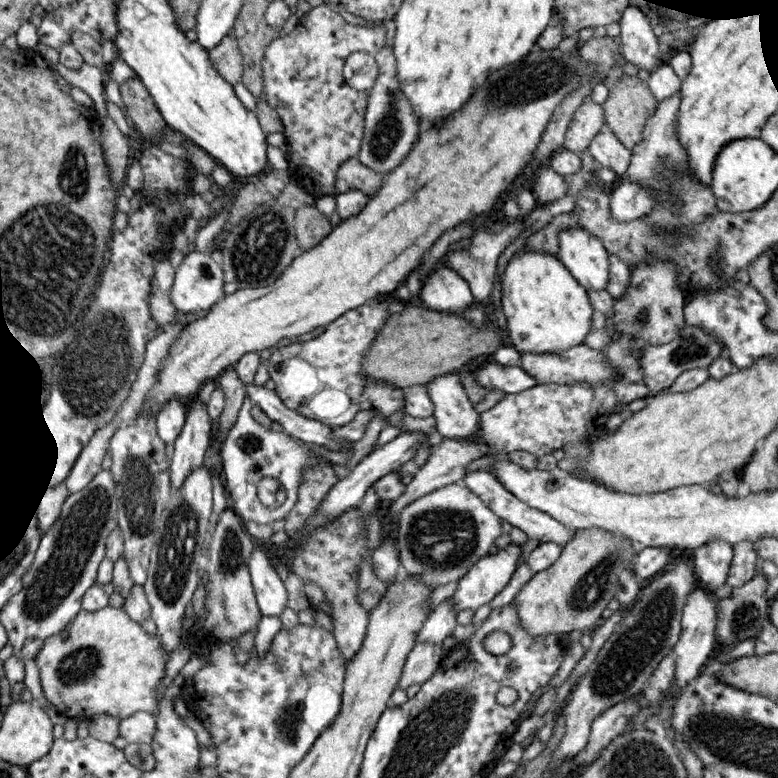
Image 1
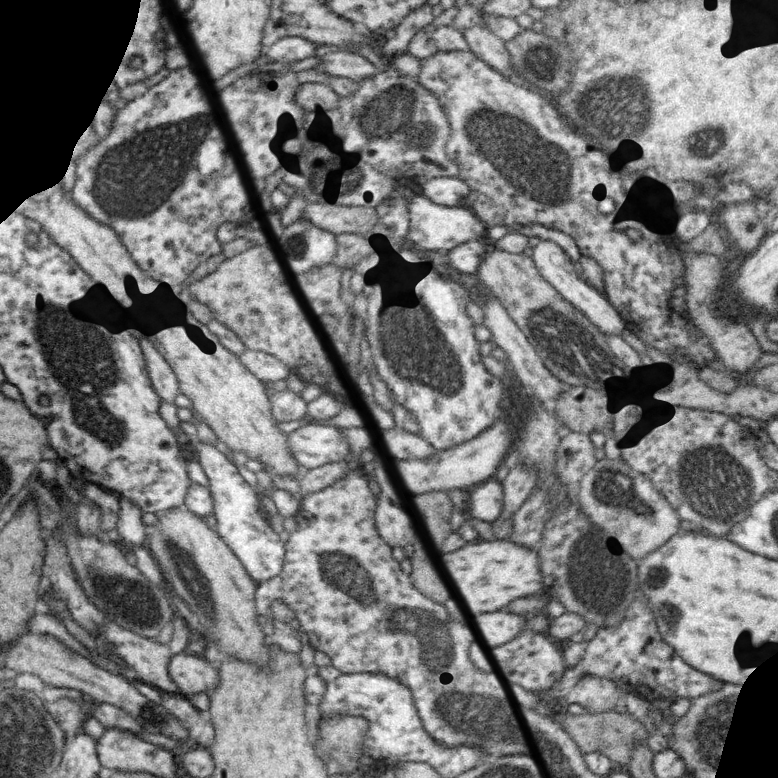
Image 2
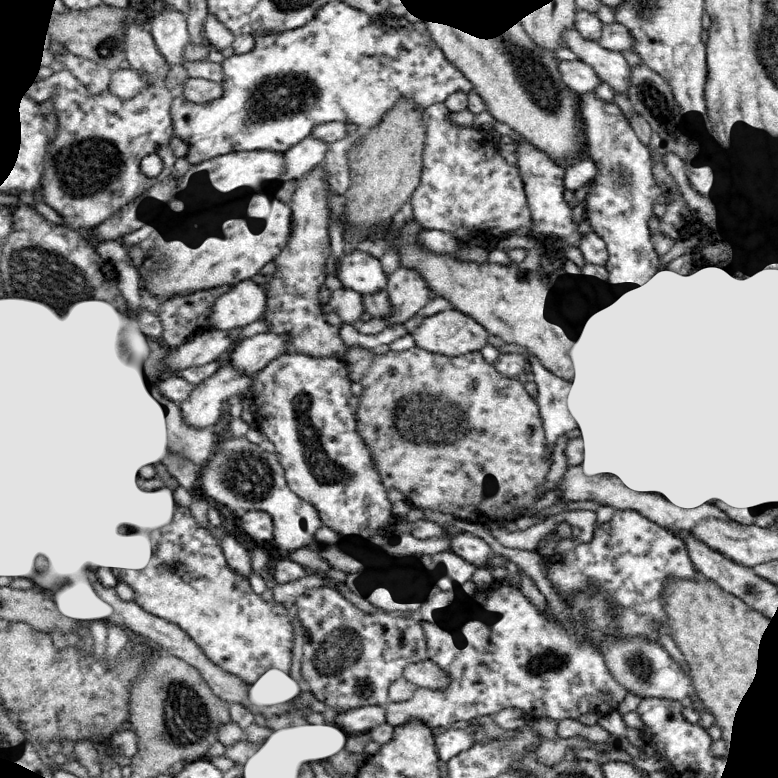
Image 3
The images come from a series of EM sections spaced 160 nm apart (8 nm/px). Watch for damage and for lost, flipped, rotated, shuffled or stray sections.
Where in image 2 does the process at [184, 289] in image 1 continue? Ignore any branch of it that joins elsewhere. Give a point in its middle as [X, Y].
[553, 263]

